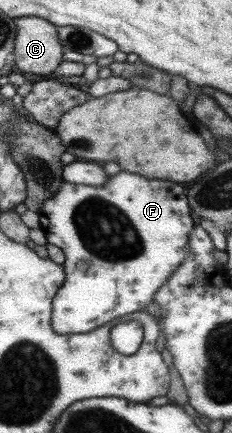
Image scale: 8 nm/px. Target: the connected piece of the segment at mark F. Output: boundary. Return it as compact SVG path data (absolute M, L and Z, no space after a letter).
M120 171L116 175L109 176L107 182L102 187L90 187L86 185L74 185L73 183L62 182L61 188L46 201L36 211L38 215L38 229L42 231L46 244L58 247L58 250L64 254L64 283L60 284L57 292L52 298L52 314L50 317L51 328L59 334L75 334L92 331L109 321L114 322L121 316L129 316L134 312L141 311L152 302L156 291L164 285L164 282L172 276L180 263L184 262L184 258L188 256L188 234L192 231L196 219L188 213L188 205L186 205L186 193L180 185L172 183L172 181L160 181L160 179L144 179L140 175L132 175L128 171Z

